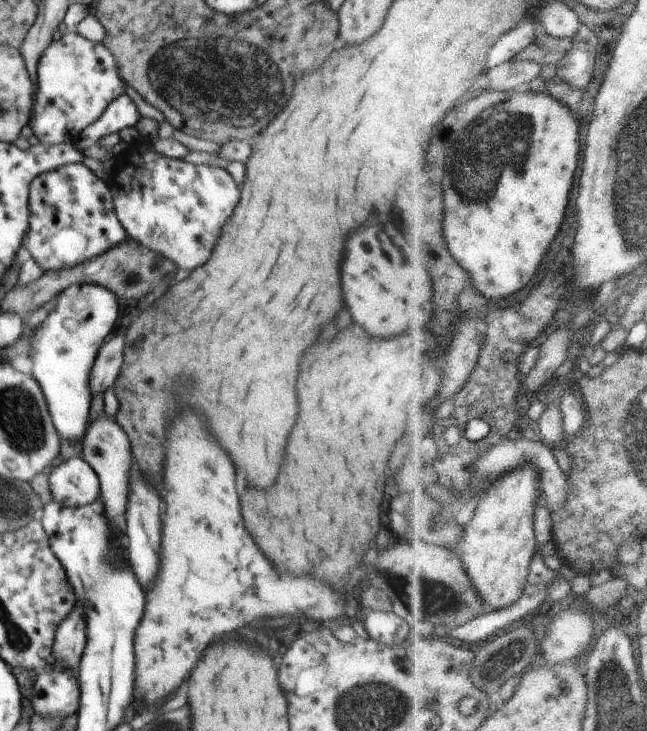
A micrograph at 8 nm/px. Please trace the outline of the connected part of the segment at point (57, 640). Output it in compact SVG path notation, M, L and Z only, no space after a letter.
M77 602L71 613L57 628L53 640L52 660L61 666L68 666L78 672L78 662L82 650L86 646L86 632L84 632L85 617L81 605Z

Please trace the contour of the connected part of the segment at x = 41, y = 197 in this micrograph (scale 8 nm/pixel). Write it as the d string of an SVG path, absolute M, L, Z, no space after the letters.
M79 160L36 176L29 186L29 207L29 227L24 246L30 252L31 258L45 271L74 268L128 238L127 232L114 214L113 198L107 181L97 177L94 171Z

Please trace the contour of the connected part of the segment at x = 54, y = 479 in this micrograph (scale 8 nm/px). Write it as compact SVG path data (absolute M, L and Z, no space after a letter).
M71 457L48 472L54 502L65 507L89 505L101 496L101 486L94 469L81 457Z

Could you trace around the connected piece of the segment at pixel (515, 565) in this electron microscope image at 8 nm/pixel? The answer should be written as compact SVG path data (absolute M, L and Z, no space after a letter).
M523 467L513 473L504 475L490 488L489 495L482 498L478 504L476 515L465 525L464 534L457 543L452 543L452 549L464 561L466 572L470 575L474 586L478 589L484 604L493 608L492 612L509 609L517 604L529 585L529 576L534 557L538 553L537 530L535 527L535 510L542 500L541 475L535 467Z

